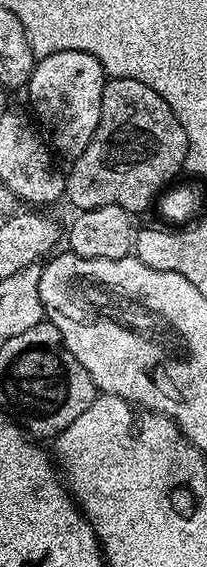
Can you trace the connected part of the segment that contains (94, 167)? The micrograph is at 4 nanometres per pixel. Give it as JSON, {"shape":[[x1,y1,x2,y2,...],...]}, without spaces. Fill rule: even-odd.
{"shape":[[107,78,106,88,104,89,104,101,100,109,100,125,96,125,96,133,92,133,92,141,88,141,84,153,80,153,80,157,69,164,70,171,67,170,65,172,65,198,67,200,70,199,71,205,78,211,96,209,100,205,120,205,120,209,124,209,131,213,137,213,137,211,144,210,150,202,153,204,155,200,178,179,176,178,177,175,180,173,183,174,187,153,188,137,184,133,184,125,180,125,176,113,172,113,168,101,164,101,164,97,160,97,160,93,156,93,156,89,152,89,140,81]]}

